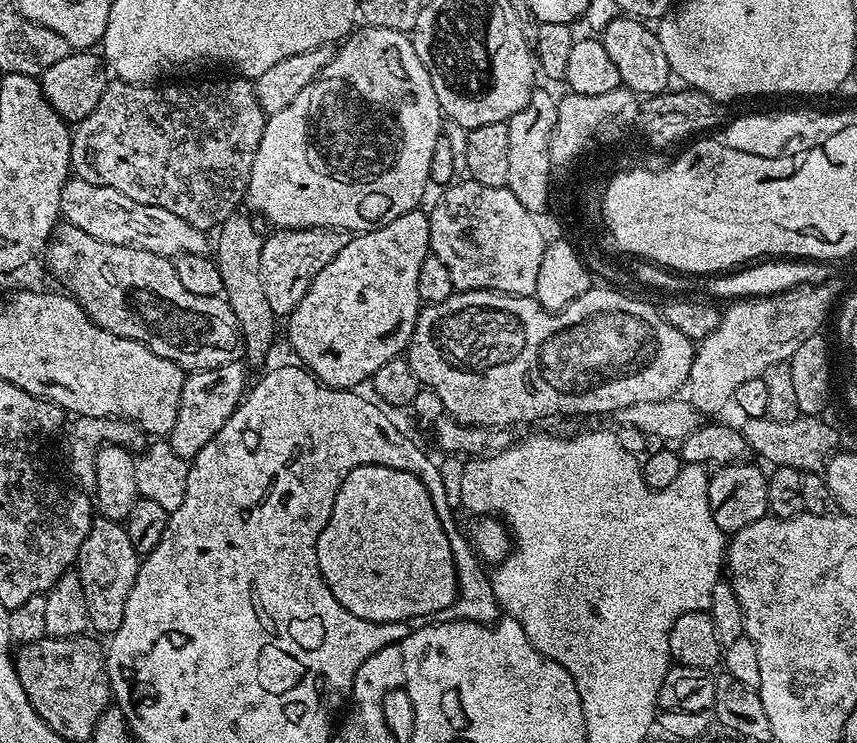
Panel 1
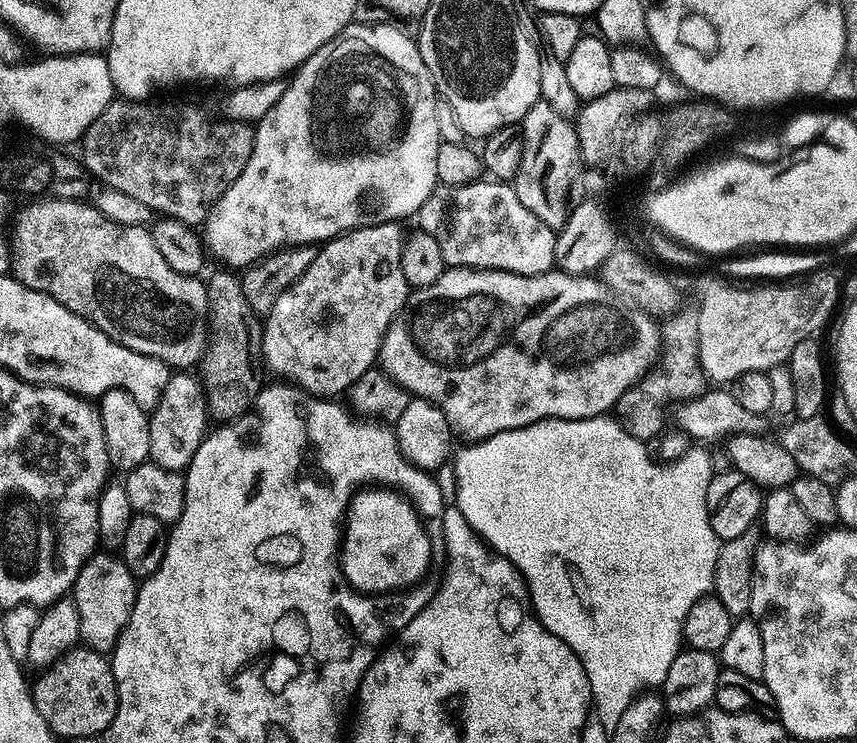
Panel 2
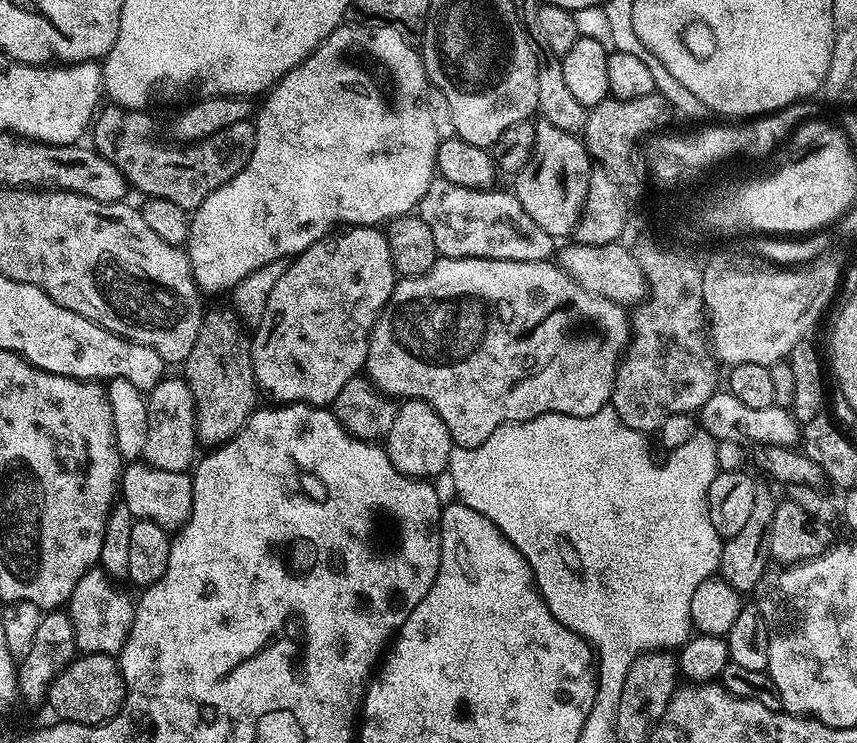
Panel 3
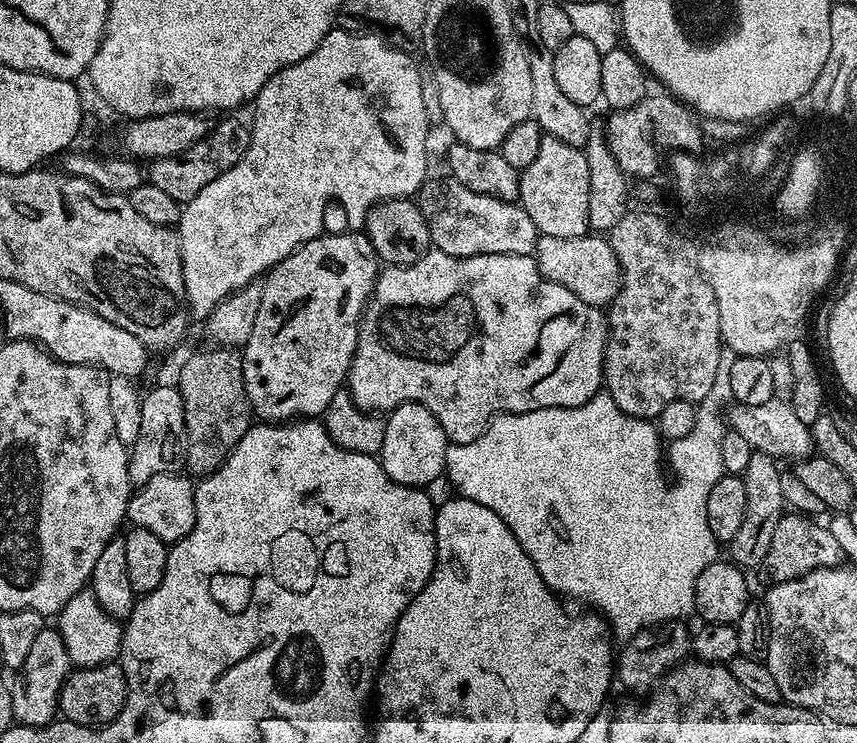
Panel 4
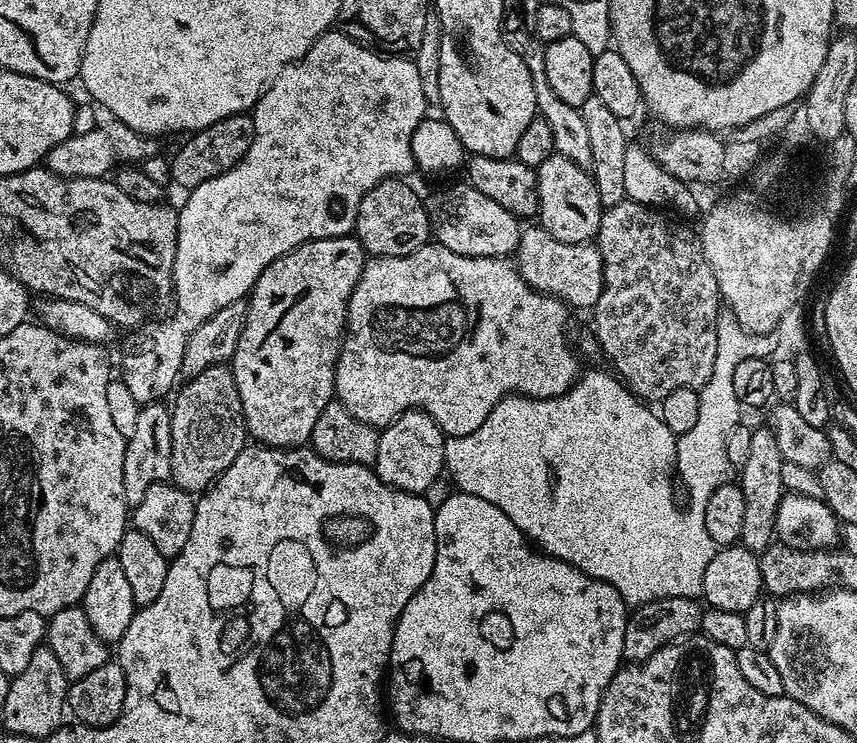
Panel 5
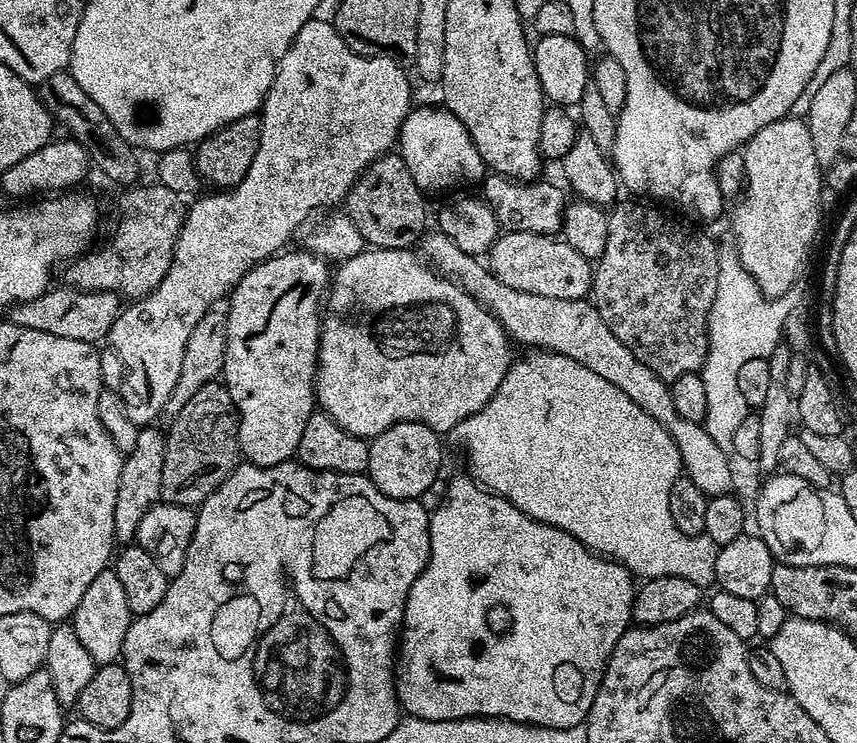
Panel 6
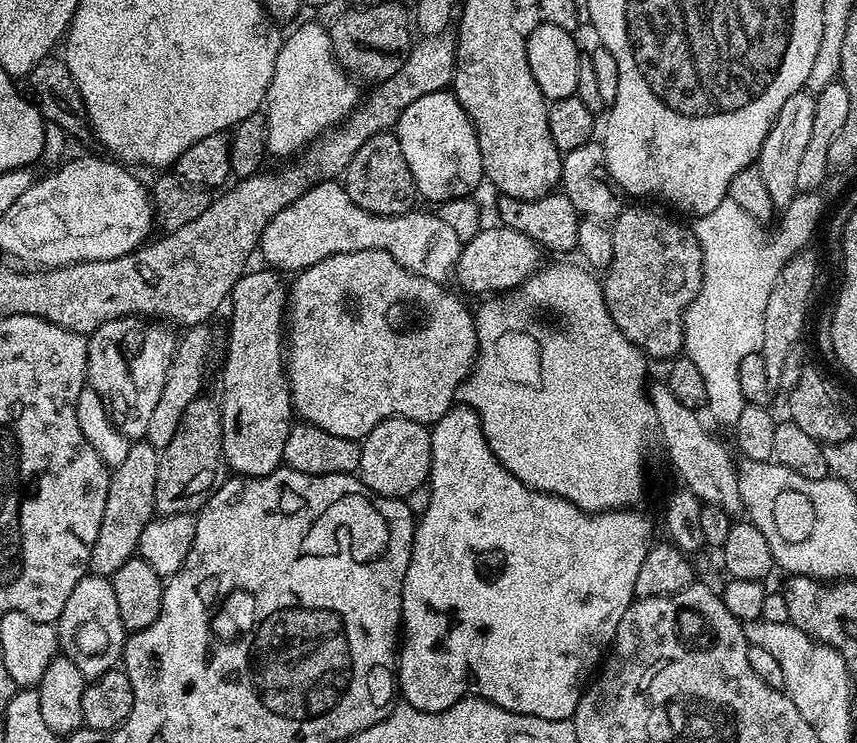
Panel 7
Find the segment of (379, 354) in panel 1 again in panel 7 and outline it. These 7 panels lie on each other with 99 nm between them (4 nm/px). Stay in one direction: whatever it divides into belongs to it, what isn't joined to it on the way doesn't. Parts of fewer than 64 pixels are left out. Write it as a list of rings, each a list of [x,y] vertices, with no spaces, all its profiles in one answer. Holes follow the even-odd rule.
[[[264,270],[268,272],[245,271],[240,281],[232,287],[230,308],[232,304],[232,321],[228,324],[228,353],[224,356],[224,400],[219,401],[220,413],[222,414],[222,444],[224,446],[224,459],[233,473],[241,476],[265,476],[275,472],[281,467],[284,451],[286,450],[286,438],[290,434],[294,423],[294,409],[292,407],[292,391],[288,388],[288,373],[286,371],[286,309],[288,306],[289,285],[279,271]]]

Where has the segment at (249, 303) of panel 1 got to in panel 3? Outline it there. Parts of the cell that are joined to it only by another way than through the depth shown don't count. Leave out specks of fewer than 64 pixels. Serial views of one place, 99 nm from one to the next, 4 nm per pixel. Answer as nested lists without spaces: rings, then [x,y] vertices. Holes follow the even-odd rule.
[[[209,307],[198,330],[198,342],[194,342],[194,350],[190,350],[190,354],[184,359],[182,379],[192,391],[196,407],[196,438],[201,445],[219,446],[226,443],[231,436],[237,436],[258,407],[258,389],[252,365],[252,342],[249,333],[244,333],[244,328],[246,329],[245,321],[241,320],[231,307]]]

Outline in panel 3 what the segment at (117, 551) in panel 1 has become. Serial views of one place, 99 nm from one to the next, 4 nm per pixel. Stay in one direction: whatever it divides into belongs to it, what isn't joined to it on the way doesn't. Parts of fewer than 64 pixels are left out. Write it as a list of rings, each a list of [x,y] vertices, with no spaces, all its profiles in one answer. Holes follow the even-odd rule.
[[[99,566],[78,578],[78,586],[74,586],[66,611],[72,619],[76,646],[81,653],[116,656],[122,650],[134,622],[136,605],[133,597],[128,597],[116,584],[119,583]]]

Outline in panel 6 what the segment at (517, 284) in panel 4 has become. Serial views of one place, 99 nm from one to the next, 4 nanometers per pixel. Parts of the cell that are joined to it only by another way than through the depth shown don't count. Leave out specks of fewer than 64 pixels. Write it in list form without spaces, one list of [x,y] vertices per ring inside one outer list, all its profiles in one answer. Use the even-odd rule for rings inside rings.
[[[372,246],[359,252],[357,256],[350,256],[339,265],[340,268],[331,273],[330,287],[326,292],[326,312],[320,330],[320,359],[316,365],[316,402],[317,405],[338,426],[342,426],[350,434],[373,438],[382,434],[388,427],[404,421],[424,423],[439,434],[445,434],[456,428],[464,419],[475,417],[476,413],[488,403],[495,394],[502,378],[514,363],[510,337],[503,325],[487,308],[480,304],[466,289],[460,287],[455,279],[441,274],[435,267],[429,266],[423,259],[419,260],[412,252],[397,246]]]

